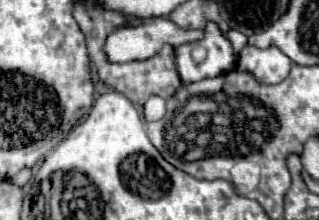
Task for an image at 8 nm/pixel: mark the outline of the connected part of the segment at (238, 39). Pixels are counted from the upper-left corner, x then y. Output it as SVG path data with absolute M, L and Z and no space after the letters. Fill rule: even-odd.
M229 30L229 32L225 32L225 38L229 38L229 42L233 44L233 50L237 50L237 52L241 52L243 46L247 44L247 36L241 34L241 32L237 32L237 30Z

